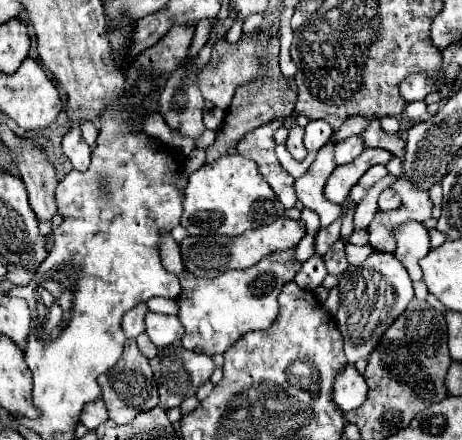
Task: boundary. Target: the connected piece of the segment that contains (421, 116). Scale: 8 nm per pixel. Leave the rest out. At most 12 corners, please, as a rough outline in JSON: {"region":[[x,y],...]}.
{"region":[[424,100],[406,104],[404,114],[412,122],[432,120]]}

